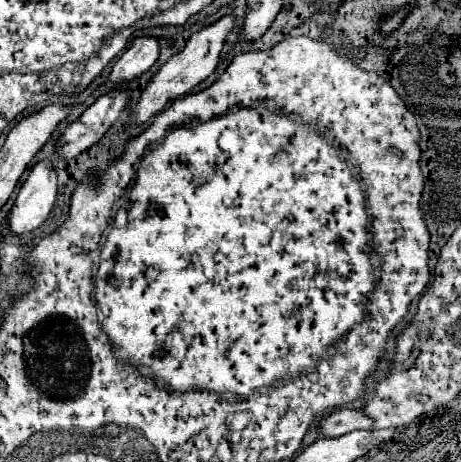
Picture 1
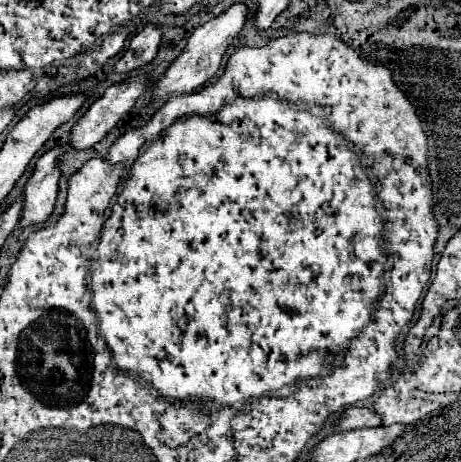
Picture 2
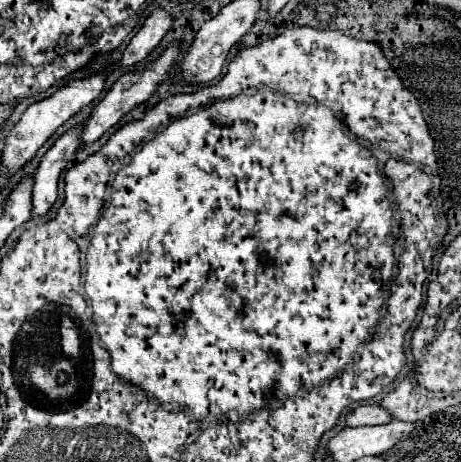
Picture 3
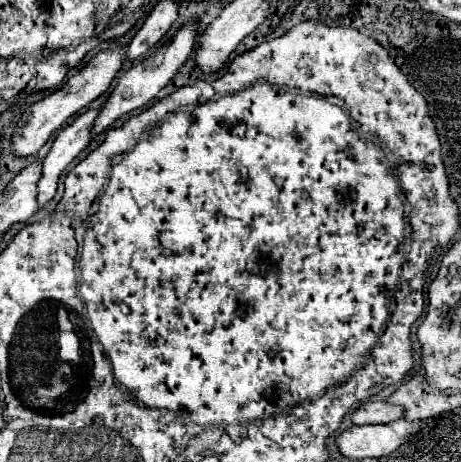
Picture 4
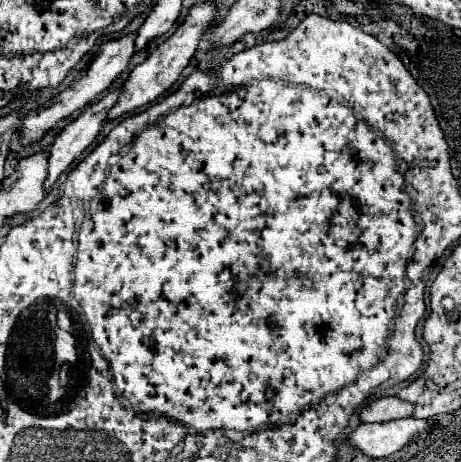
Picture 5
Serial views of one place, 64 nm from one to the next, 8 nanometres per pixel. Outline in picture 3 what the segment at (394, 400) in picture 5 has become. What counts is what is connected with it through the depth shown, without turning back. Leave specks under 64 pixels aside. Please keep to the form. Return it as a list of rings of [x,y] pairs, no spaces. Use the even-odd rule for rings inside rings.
[[[362,404],[348,412],[346,424],[348,426],[374,426],[374,424],[388,424],[392,420],[392,414],[380,404]]]

